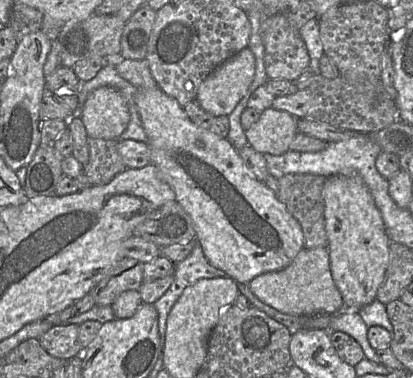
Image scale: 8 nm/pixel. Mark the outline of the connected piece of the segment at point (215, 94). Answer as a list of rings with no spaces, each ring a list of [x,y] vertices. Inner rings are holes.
[[[245,47],[217,67],[199,86],[196,101],[214,116],[228,116],[255,75],[255,57]]]

